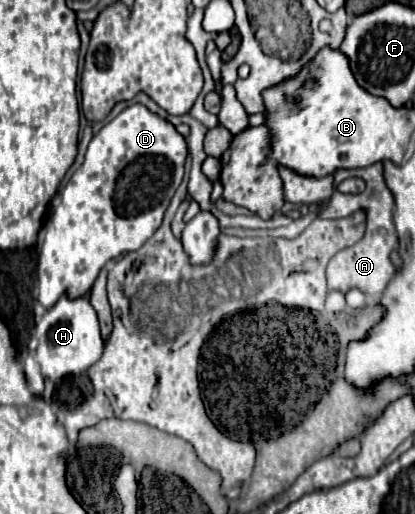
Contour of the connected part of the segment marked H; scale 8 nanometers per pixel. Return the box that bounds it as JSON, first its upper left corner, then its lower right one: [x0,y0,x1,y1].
[36,295,104,381]

